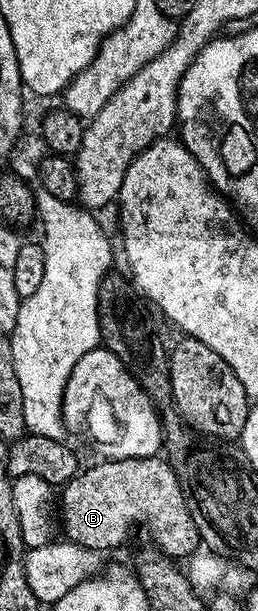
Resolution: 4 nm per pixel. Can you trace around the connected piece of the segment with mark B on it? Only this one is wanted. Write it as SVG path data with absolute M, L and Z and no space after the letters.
M156 455L147 458L115 458L101 459L98 465L89 470L78 472L59 493L59 521L65 524L64 536L76 541L85 549L117 549L129 537L129 532L136 525L143 524L147 532L153 536L152 544L170 559L188 559L198 552L201 536L195 527L195 519L191 519L191 511L187 511L187 499L183 495L183 487L179 487L179 479L164 456Z

